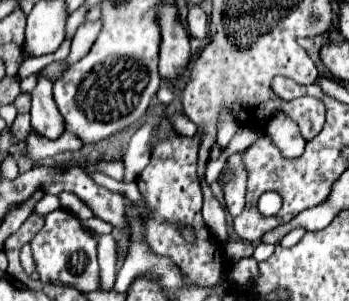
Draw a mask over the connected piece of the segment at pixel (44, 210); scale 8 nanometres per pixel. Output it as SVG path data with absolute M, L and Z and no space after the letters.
M43 196L43 198L35 204L33 214L45 216L45 214L49 214L49 212L57 210L57 208L61 208L61 204L59 204L59 198L57 198L57 196Z

